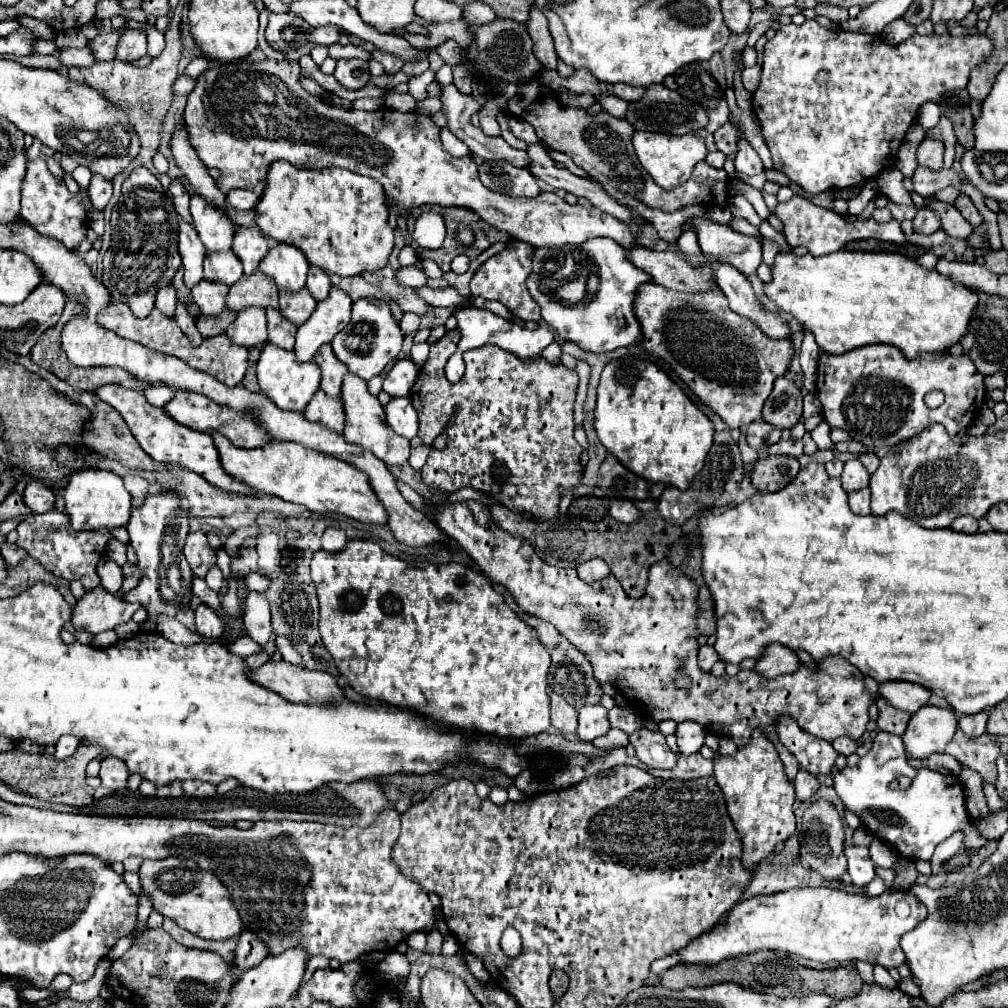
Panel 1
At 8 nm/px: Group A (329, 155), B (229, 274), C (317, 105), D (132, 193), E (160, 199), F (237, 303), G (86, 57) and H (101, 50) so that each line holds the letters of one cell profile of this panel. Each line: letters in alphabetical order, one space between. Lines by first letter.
A C
B
D E
F
G
H

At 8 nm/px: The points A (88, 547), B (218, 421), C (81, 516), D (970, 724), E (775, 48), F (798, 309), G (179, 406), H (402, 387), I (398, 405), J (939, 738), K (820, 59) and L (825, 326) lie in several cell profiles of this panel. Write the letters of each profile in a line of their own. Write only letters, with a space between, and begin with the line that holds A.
A
B G
C
D
E K
F L
H
I
J

